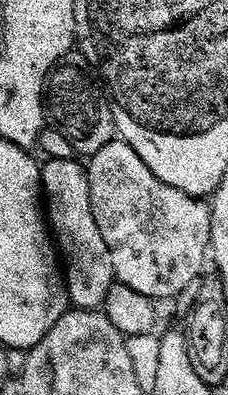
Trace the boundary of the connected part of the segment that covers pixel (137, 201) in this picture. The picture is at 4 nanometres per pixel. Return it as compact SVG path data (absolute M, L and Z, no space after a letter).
M119 138L91 157L86 171L94 218L102 230L116 280L157 302L185 295L188 287L201 279L204 260L206 264L210 256L211 207L203 199L166 186Z

